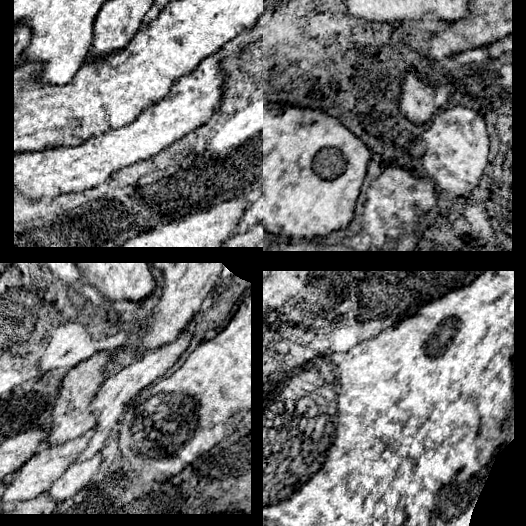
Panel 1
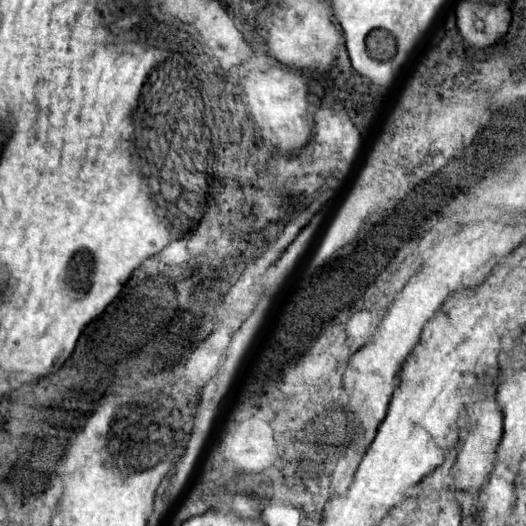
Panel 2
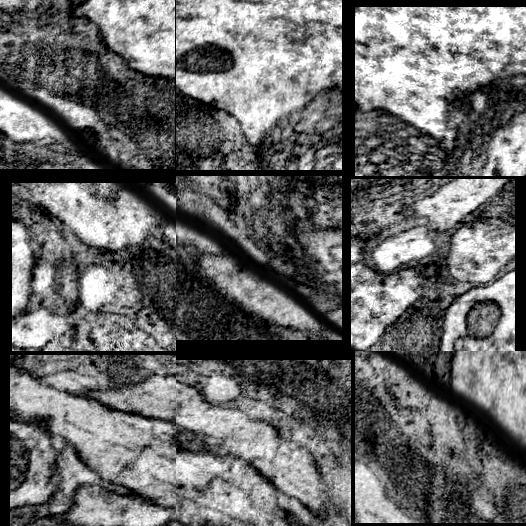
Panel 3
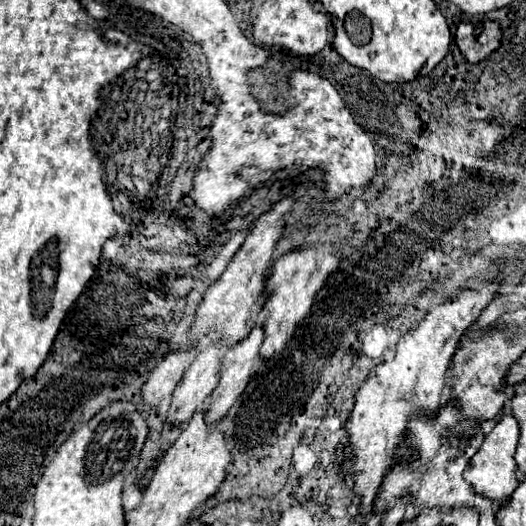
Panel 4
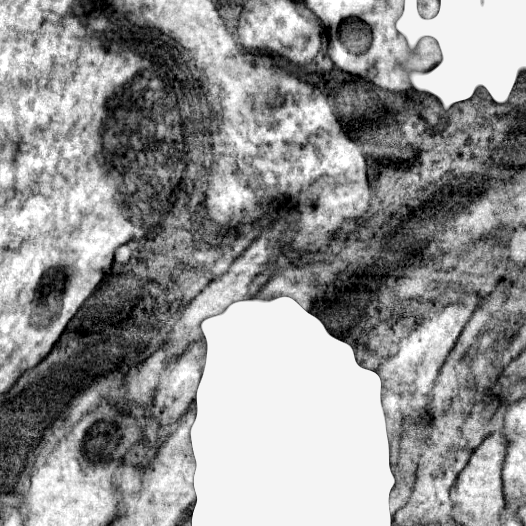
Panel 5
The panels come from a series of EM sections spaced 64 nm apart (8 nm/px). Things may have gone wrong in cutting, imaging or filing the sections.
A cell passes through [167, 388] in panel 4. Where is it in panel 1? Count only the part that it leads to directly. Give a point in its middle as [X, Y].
[76, 475]

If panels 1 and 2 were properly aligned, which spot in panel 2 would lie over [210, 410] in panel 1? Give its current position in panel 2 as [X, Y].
[105, 464]

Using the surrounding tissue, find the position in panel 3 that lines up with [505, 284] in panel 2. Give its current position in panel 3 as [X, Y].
[282, 513]

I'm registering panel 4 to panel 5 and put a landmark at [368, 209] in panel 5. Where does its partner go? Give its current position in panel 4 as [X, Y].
[377, 196]

